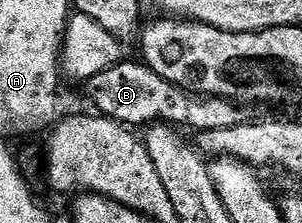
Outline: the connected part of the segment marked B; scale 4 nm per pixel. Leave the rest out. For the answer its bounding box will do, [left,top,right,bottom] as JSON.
[83,58,247,134]

